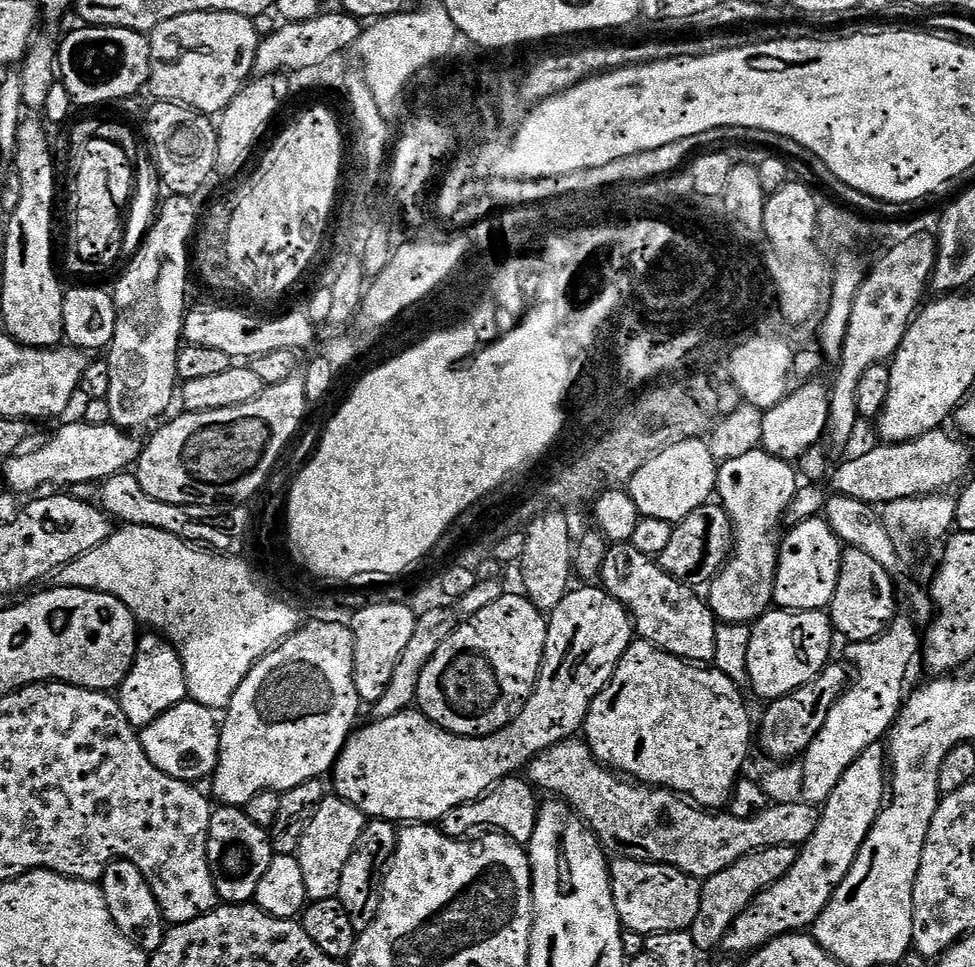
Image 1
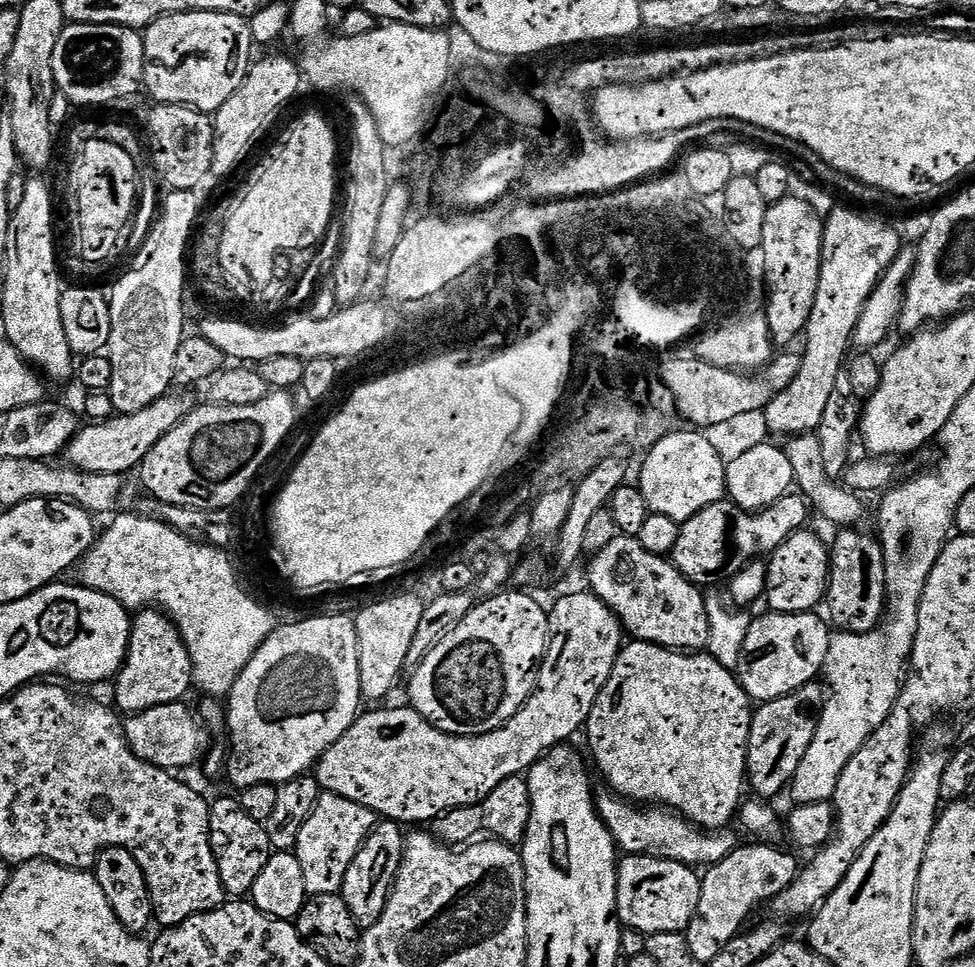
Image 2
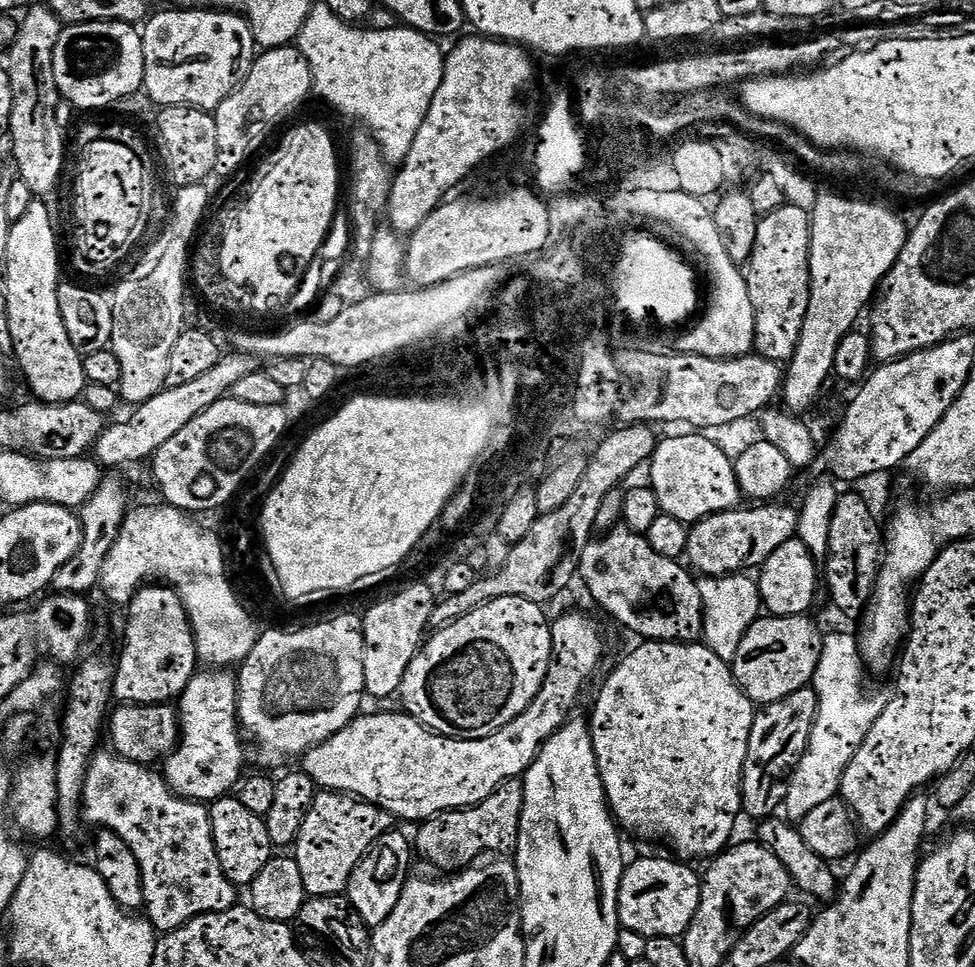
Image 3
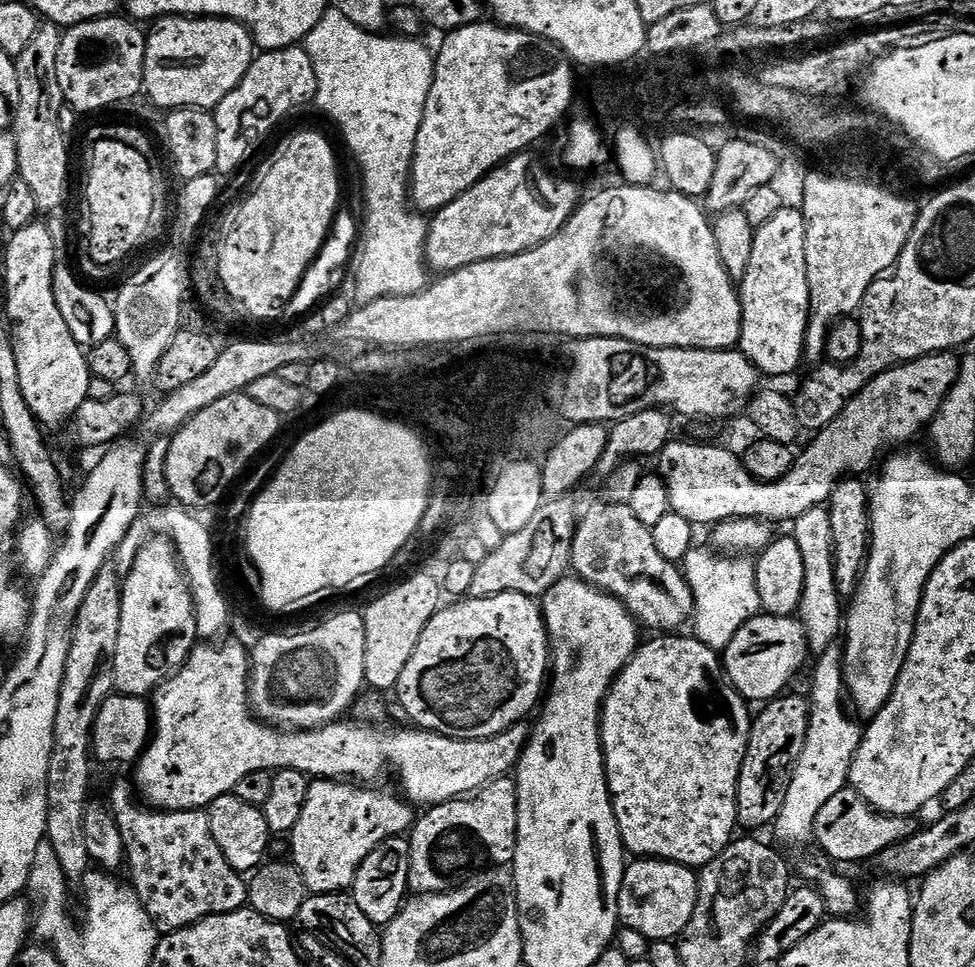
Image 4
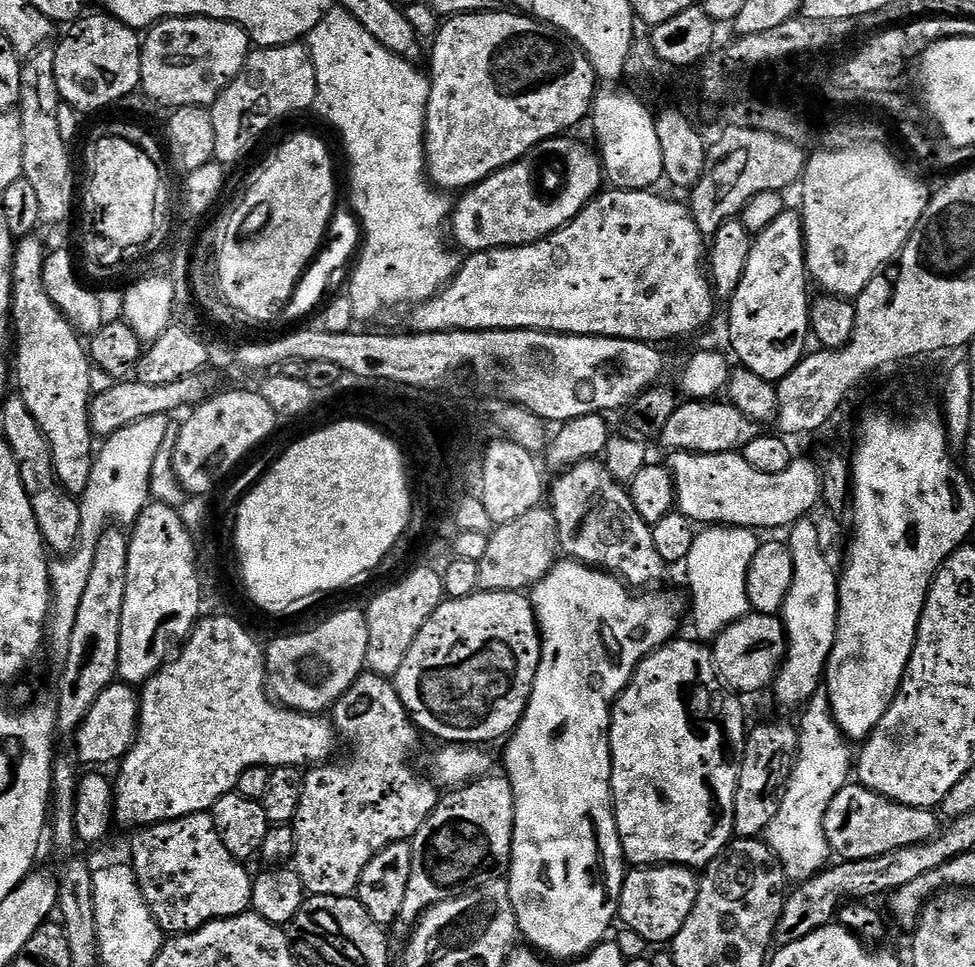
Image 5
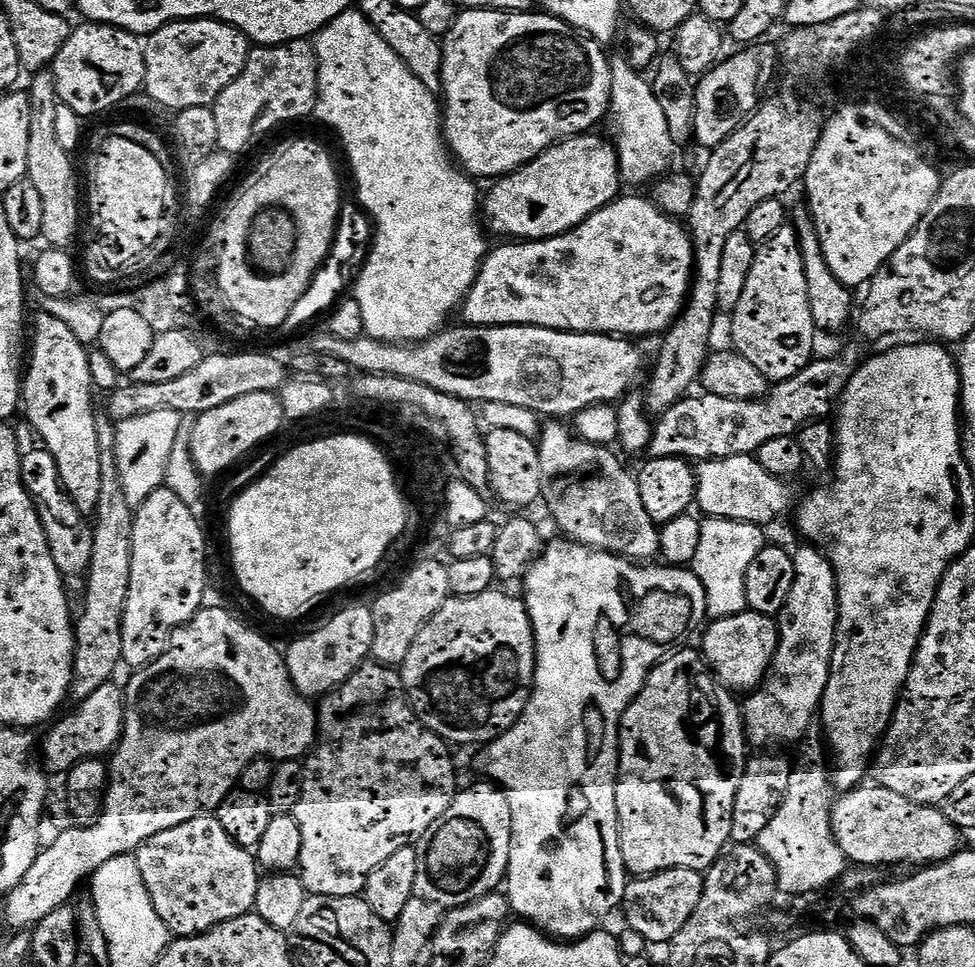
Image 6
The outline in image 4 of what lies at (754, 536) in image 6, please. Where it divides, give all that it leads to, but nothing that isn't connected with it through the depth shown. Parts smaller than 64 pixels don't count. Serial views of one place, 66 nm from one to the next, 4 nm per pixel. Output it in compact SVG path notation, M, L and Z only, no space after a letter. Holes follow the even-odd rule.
M707 547L699 548L689 552L682 561L684 577L696 599L694 636L706 646L723 650L730 646L730 642L734 642L734 634L738 634L743 624L761 615L756 561L748 554L721 554Z

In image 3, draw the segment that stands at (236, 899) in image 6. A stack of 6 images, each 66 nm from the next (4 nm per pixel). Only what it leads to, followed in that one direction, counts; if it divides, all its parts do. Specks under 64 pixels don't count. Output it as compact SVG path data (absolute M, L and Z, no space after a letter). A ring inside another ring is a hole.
M111 750L97 751L86 774L84 819L89 825L97 824L97 829L118 834L118 838L122 838L122 842L126 842L126 846L134 850L134 858L138 858L138 866L142 870L146 919L157 933L173 932L175 928L181 928L187 920L196 916L225 912L228 908L237 907L237 885L228 881L222 870L222 862L218 862L209 805L177 796L165 783L159 771L138 762L130 762Z

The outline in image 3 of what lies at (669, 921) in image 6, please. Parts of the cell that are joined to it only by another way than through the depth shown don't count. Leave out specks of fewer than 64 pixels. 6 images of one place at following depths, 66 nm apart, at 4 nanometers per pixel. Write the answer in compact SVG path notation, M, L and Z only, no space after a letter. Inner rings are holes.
M648 856L645 860L636 860L624 869L620 883L618 910L620 923L625 929L640 932L641 935L683 937L684 931L694 922L694 914L700 905L701 877L696 876L692 868L687 868L679 859L659 860Z

